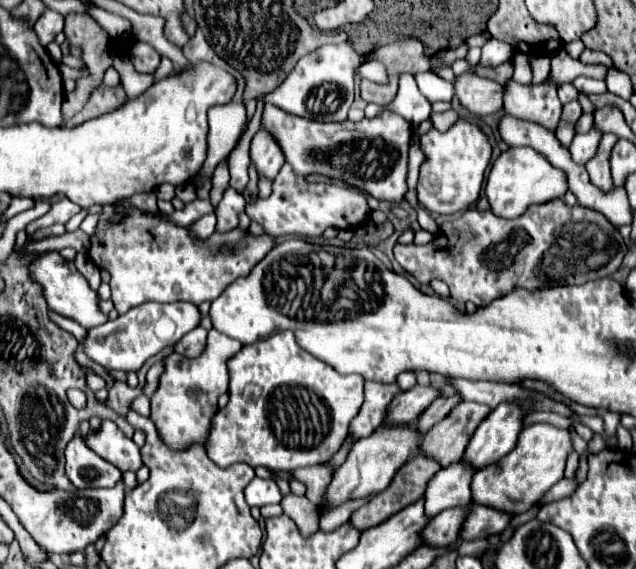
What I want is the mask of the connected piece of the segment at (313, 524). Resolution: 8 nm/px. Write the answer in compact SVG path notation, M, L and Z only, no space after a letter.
M277 478L275 482L283 494L283 500L281 500L283 512L295 520L301 534L311 536L315 530L319 530L319 516L317 516L315 504L311 504L307 498L295 498L289 492L289 482L285 478Z

